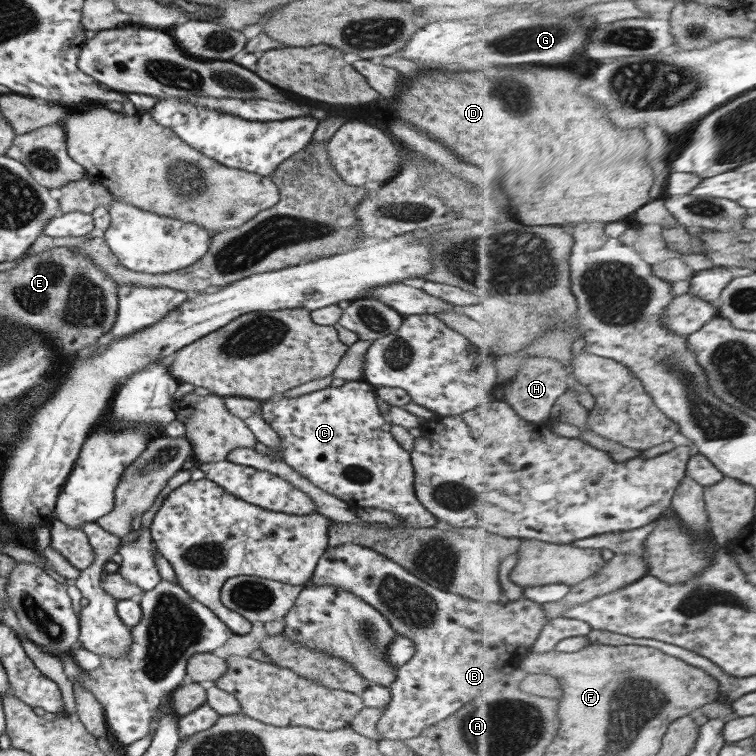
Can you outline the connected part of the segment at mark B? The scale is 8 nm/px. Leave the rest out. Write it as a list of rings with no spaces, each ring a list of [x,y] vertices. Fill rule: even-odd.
[[[343,543],[339,546],[333,546],[327,548],[315,565],[313,574],[308,582],[311,586],[335,586],[335,588],[341,588],[343,590],[349,590],[351,594],[355,594],[357,598],[361,598],[363,602],[367,602],[369,606],[379,610],[379,614],[385,616],[385,620],[389,623],[389,626],[395,630],[395,634],[399,637],[408,638],[413,642],[415,646],[415,652],[411,655],[411,658],[407,659],[405,664],[395,669],[395,679],[389,684],[390,701],[384,707],[384,710],[379,716],[375,724],[377,734],[379,734],[379,742],[391,742],[391,741],[405,741],[407,738],[411,739],[417,737],[422,728],[428,725],[439,722],[444,718],[447,718],[449,714],[453,714],[455,710],[463,709],[465,704],[474,702],[481,699],[487,699],[501,690],[504,682],[507,679],[513,677],[513,672],[519,667],[522,660],[531,652],[532,646],[535,641],[539,639],[543,627],[551,621],[551,618],[547,616],[547,612],[543,610],[543,604],[539,604],[536,600],[527,598],[527,596],[521,597],[519,600],[499,600],[497,602],[477,602],[465,599],[459,595],[448,593],[447,591],[439,590],[438,587],[429,586],[428,583],[416,578],[413,574],[409,574],[407,570],[403,570],[401,566],[395,565],[391,559],[385,558],[381,554],[377,554],[370,547],[361,546],[355,543]]]

